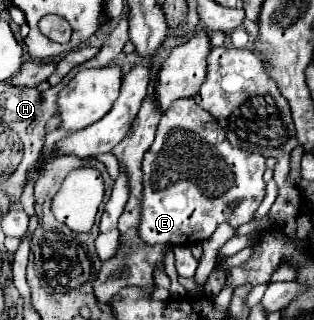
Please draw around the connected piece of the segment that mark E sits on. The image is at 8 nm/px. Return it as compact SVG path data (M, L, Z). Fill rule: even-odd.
M180 98L178 102L172 102L170 104L170 110L166 110L160 118L160 124L158 124L158 130L156 130L156 140L154 144L148 148L148 152L144 154L144 160L142 160L142 172L144 172L144 188L142 188L142 222L138 226L138 236L142 238L142 242L148 242L148 244L166 244L166 246L188 246L188 244L194 244L194 242L202 242L202 238L210 238L212 232L216 230L218 224L222 222L228 222L232 228L238 228L246 222L252 220L254 216L254 210L260 206L260 202L264 200L264 194L266 194L266 184L262 180L262 174L264 174L264 158L260 154L254 154L254 152L248 152L248 150L240 150L240 148L234 148L230 146L230 142L226 140L226 134L222 130L222 126L218 126L218 122L206 112L202 110L194 98ZM232 202L238 202L236 208L232 208L230 204Z

